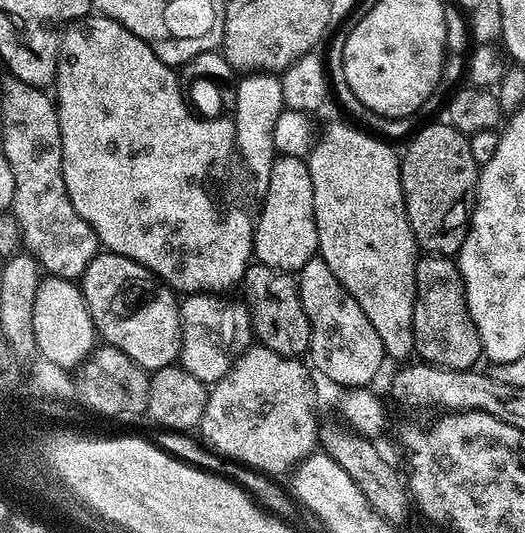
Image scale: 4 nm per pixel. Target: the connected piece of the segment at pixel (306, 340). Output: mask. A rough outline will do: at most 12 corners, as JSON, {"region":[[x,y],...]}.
{"region":[[252,263],[254,340],[302,358],[311,328],[292,274]]}

